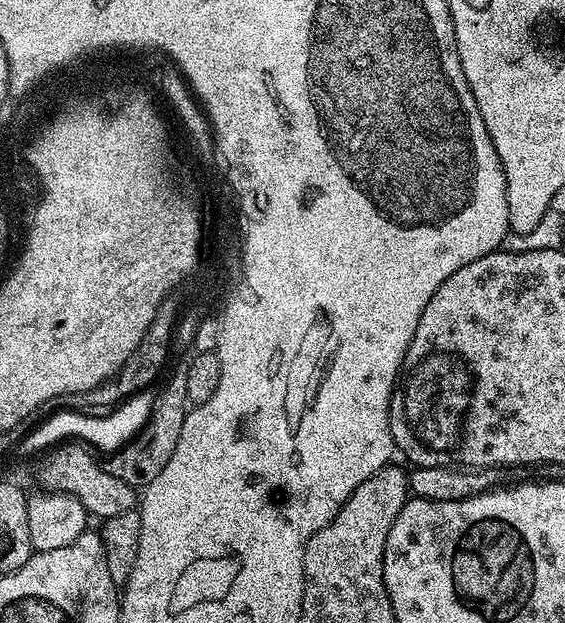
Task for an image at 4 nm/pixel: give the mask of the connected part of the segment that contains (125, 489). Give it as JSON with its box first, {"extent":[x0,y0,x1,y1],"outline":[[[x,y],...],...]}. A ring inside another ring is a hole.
{"extent":[39,444,137,520],"outline":[[[63,444],[58,448],[52,449],[46,455],[47,459],[43,462],[43,467],[39,470],[39,478],[44,482],[44,487],[60,494],[72,494],[86,508],[88,515],[97,516],[96,519],[102,520],[121,516],[121,512],[129,512],[136,509],[137,490],[125,480],[117,480],[102,465],[95,463],[95,458],[90,449],[83,444]]]}

